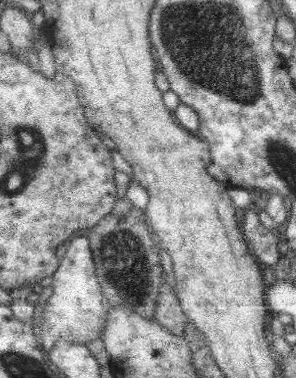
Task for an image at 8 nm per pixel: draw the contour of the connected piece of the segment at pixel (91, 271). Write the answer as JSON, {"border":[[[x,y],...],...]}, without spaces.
{"border":[[[87,233],[72,238],[59,269],[52,277],[53,294],[43,311],[41,346],[49,353],[62,338],[83,344],[98,338],[103,339],[110,310],[109,300],[99,281],[97,264]]]}

